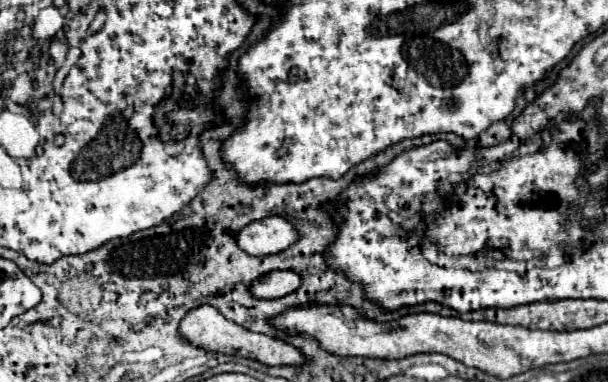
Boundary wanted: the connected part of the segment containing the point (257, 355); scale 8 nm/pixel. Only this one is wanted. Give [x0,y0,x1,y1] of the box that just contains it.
[180,305,306,365]

